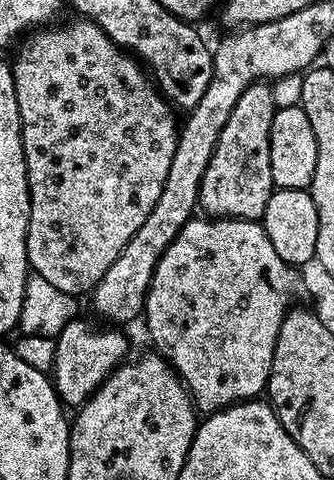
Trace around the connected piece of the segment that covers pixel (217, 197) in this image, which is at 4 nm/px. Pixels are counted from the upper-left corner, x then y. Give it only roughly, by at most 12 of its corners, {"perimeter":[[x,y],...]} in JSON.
{"perimeter":[[273,86],[247,87],[201,184],[210,218],[261,221]]}

